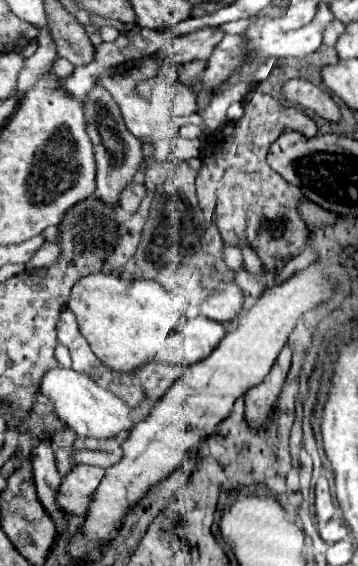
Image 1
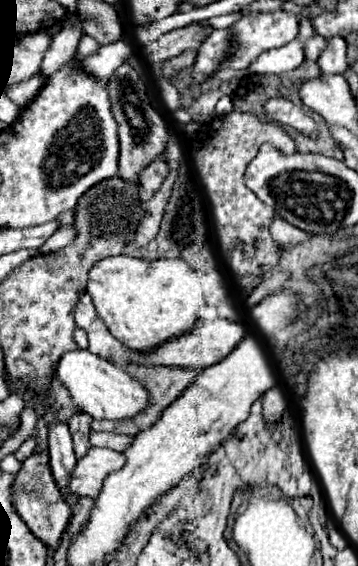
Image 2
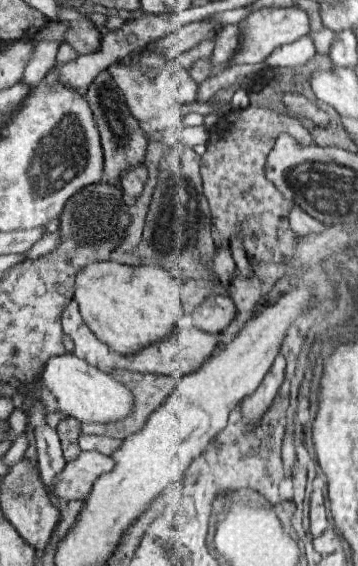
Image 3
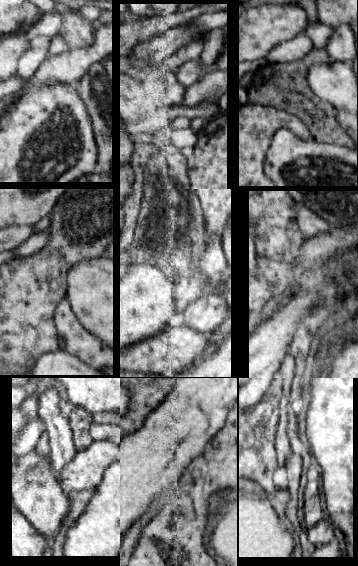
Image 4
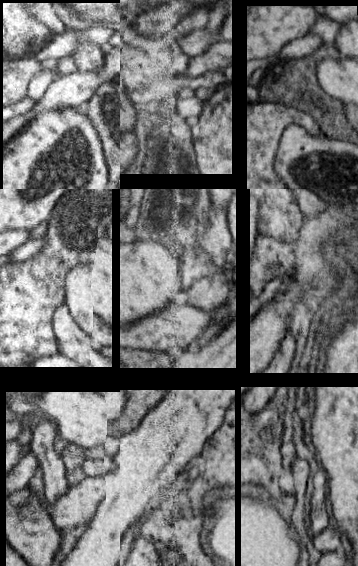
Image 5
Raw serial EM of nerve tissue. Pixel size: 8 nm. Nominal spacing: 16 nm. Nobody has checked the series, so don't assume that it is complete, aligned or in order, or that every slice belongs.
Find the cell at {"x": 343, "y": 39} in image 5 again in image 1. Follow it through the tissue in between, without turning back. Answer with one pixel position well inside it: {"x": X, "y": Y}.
{"x": 351, "y": 47}

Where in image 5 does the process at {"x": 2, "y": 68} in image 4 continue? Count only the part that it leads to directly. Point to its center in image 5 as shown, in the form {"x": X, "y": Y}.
{"x": 9, "y": 88}

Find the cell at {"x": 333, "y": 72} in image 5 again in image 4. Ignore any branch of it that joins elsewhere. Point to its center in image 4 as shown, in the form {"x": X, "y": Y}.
{"x": 336, "y": 83}

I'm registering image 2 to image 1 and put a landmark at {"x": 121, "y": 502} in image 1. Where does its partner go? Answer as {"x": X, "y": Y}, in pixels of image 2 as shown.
{"x": 124, "y": 511}

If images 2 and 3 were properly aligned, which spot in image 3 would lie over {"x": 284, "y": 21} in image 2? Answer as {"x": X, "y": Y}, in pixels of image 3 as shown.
{"x": 296, "y": 16}

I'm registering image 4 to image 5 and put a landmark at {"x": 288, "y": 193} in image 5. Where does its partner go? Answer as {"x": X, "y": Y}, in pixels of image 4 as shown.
{"x": 287, "y": 212}

